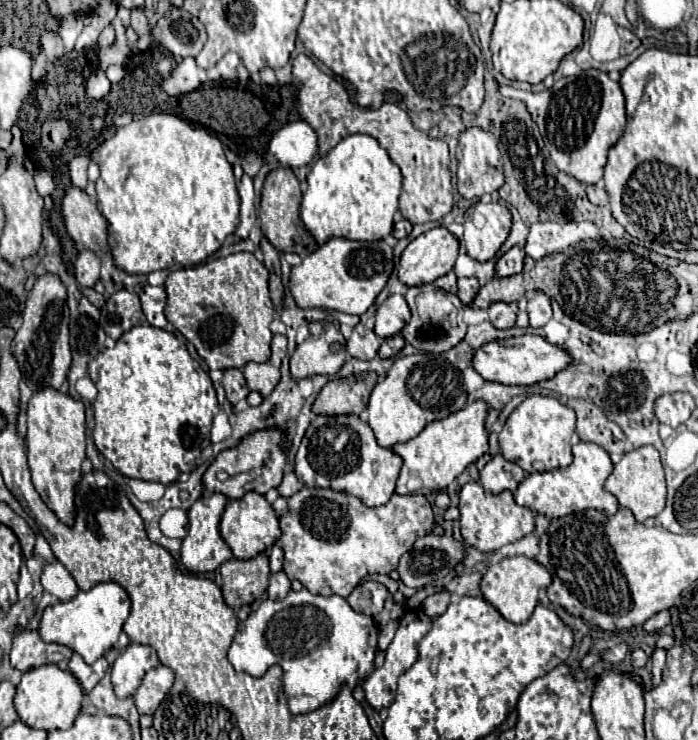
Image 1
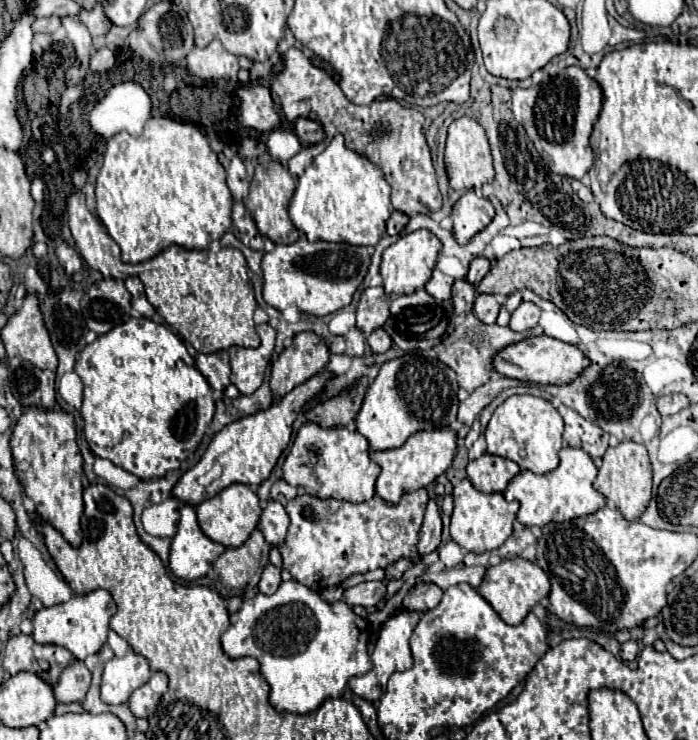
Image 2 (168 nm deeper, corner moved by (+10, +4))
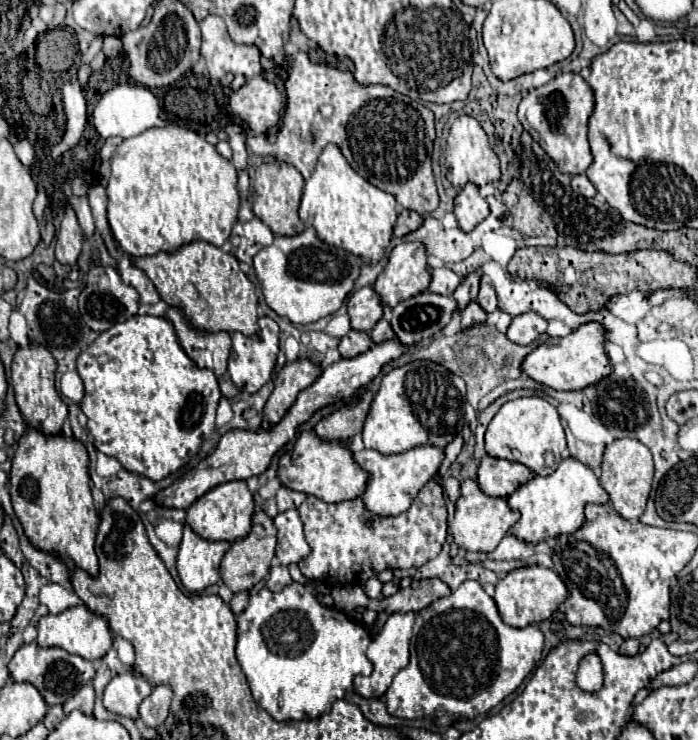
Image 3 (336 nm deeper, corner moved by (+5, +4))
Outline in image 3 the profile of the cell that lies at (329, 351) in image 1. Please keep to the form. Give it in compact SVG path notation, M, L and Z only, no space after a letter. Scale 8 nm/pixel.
M296 360L294 364L286 364L274 380L274 392L270 394L264 406L264 420L268 426L278 424L290 406L296 402L298 394L306 390L320 374L320 366L310 360Z

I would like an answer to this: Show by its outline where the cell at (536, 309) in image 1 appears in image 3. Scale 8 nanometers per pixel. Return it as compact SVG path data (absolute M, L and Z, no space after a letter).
M526 312L526 314L520 314L512 320L512 324L508 326L508 340L514 342L514 344L520 344L520 346L528 346L532 344L542 332L546 332L546 326L548 322L538 316L536 312Z

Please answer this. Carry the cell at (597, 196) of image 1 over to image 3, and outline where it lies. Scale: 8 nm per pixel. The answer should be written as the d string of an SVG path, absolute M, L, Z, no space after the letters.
M578 174L578 176L572 176L572 190L586 196L586 198L592 198L596 196L596 188L594 184L588 180L586 174Z

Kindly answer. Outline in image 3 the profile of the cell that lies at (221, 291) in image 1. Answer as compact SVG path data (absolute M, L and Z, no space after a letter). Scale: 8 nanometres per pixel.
M192 242L170 254L160 252L156 256L132 260L148 274L162 300L170 306L180 306L194 328L242 332L246 336L258 332L258 298L254 284L240 270L238 260L232 254L224 254L208 242Z

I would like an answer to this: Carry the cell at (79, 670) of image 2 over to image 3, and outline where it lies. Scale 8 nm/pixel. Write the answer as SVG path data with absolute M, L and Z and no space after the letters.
M90 684L84 686L82 690L78 690L78 694L74 698L70 698L62 707L65 715L70 714L72 710L80 710L82 714L90 716L94 710L94 688Z

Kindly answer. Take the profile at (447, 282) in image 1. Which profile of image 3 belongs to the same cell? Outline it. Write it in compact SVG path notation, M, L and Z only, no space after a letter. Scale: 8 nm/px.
M446 266L438 268L438 270L432 270L430 276L432 276L432 280L430 280L428 292L436 292L436 294L442 294L442 296L452 296L452 292L456 290L456 286L462 282L460 276L456 276Z

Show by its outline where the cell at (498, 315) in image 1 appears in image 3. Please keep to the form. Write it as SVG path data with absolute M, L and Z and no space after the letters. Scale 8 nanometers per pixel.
M482 282L480 284L480 292L478 292L478 300L476 300L486 312L494 312L498 308L498 300L496 300L496 292L490 284Z

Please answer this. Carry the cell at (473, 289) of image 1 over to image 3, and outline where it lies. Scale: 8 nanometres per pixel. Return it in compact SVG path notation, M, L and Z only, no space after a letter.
M470 302L470 306L466 306L466 310L462 312L462 330L478 326L478 324L484 324L486 316L488 314L476 302Z

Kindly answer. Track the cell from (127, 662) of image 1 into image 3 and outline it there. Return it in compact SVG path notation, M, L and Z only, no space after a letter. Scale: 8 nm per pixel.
M134 670L118 674L104 690L104 708L108 712L138 720L140 702L152 692L152 686Z

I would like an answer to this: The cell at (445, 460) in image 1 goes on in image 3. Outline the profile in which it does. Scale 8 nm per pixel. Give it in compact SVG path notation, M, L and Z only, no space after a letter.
M426 444L426 446L418 446L404 454L382 456L376 450L364 448L360 452L352 452L352 458L368 474L368 482L366 482L366 488L360 500L364 502L366 510L370 510L372 514L380 518L386 518L386 516L398 516L410 508L420 488L438 474L438 468L444 460L444 450Z

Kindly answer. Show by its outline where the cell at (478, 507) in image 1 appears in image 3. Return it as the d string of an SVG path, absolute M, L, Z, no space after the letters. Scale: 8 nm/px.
M464 480L462 482L462 494L456 502L456 514L454 520L450 524L450 532L454 542L470 552L492 552L498 542L506 536L506 532L518 522L520 514L510 510L510 506L506 504L506 498L492 498L486 496L480 488L476 480Z

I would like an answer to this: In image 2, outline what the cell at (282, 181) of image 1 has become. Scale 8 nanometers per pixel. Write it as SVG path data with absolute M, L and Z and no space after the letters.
M273 160L267 164L259 164L255 168L255 176L251 180L251 190L249 190L249 200L245 202L245 206L251 212L259 232L265 238L273 240L275 244L293 244L299 240L299 230L293 226L293 222L287 214L293 190L295 190L295 180L287 172L287 168L283 168L279 162Z

